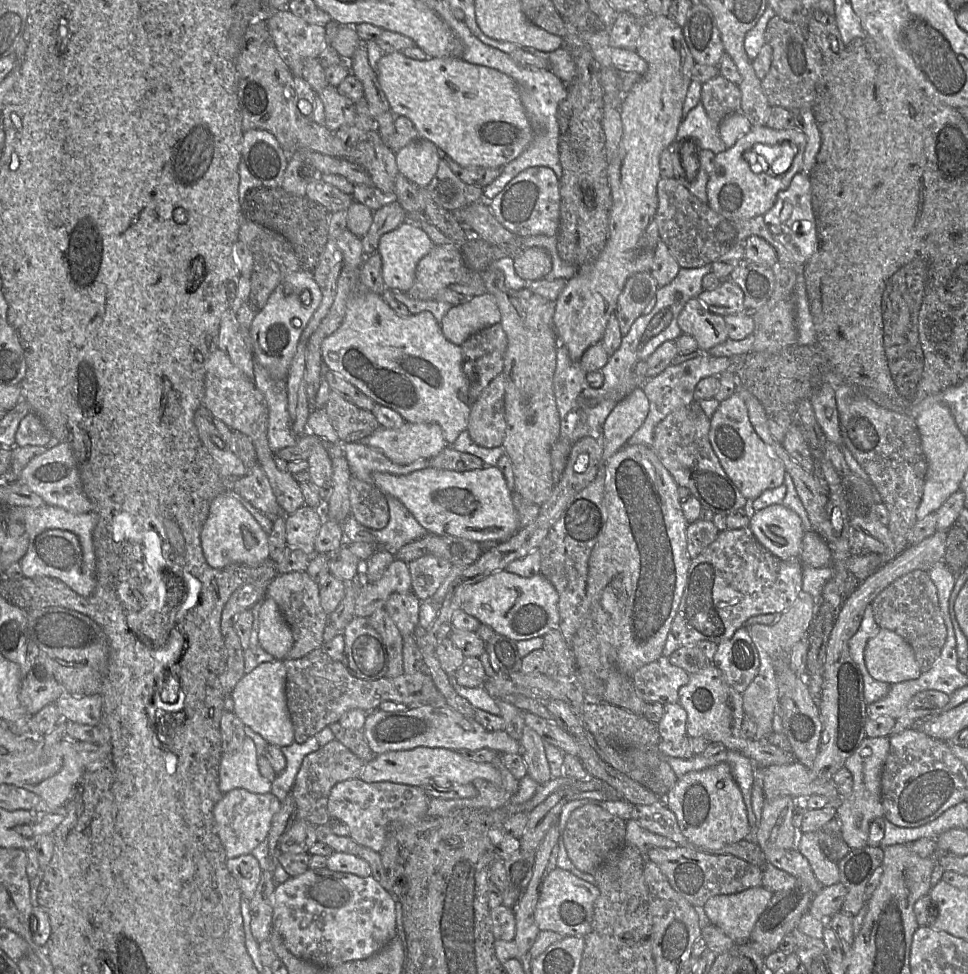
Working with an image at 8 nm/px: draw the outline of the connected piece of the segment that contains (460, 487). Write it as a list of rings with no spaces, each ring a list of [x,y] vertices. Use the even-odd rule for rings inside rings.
[[[497,466],[465,472],[426,467],[406,475],[375,472],[372,483],[386,496],[397,498],[429,534],[499,543],[520,528],[512,493]]]

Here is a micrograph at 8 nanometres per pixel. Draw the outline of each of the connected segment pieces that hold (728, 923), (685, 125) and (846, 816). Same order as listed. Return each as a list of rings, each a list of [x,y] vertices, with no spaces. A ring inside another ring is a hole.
[[[753,887],[736,894],[711,897],[703,908],[710,923],[722,929],[735,943],[747,943],[772,896],[764,887]]]
[[[699,103],[682,120],[675,141],[693,140],[699,149],[711,150],[716,155],[727,150],[719,134],[720,124],[711,120],[704,106]]]
[[[889,737],[865,738],[858,749],[846,760],[845,767],[853,777],[853,790],[849,797],[842,798],[836,806],[836,819],[841,825],[842,836],[851,850],[867,846],[870,824],[884,817],[881,800],[881,777],[890,748]]]

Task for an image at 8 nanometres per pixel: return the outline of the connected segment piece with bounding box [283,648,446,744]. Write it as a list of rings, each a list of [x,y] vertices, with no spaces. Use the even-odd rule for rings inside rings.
[[[318,648],[300,659],[283,660],[286,668],[286,701],[297,744],[315,737],[341,716],[352,709],[365,712],[379,709],[380,703],[393,701],[409,707],[420,705],[446,706],[444,698],[436,688],[431,676],[426,672],[405,674],[395,677],[382,677],[377,680],[362,680],[353,676],[342,661],[331,659]]]

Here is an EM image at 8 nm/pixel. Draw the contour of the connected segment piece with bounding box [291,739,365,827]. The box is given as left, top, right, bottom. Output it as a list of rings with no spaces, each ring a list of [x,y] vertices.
[[[336,739],[307,755],[297,774],[291,795],[296,805],[297,819],[314,826],[329,826],[328,799],[331,789],[340,782],[359,778],[364,762]]]

